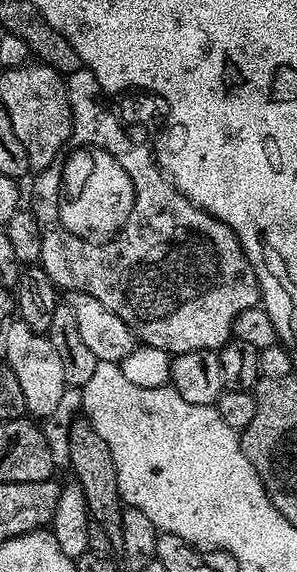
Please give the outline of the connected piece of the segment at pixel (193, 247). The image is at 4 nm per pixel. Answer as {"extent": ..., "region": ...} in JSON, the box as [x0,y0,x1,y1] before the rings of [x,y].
{"extent":[31,137,261,356],"region":[[[132,137],[126,142],[99,142],[99,144],[107,144],[123,162],[123,150],[134,150],[129,154],[129,162],[123,162],[125,168],[133,174],[135,178],[135,200],[129,208],[129,226],[125,228],[125,234],[119,242],[107,244],[107,246],[87,246],[81,244],[71,228],[63,228],[59,225],[59,160],[56,158],[51,165],[36,175],[37,183],[33,186],[33,203],[31,209],[37,215],[39,220],[39,228],[41,229],[41,239],[43,240],[43,248],[41,249],[40,266],[47,272],[47,276],[51,276],[51,280],[58,288],[65,292],[76,292],[78,294],[86,294],[87,296],[95,296],[95,300],[99,300],[106,308],[111,308],[111,312],[115,312],[115,316],[119,316],[119,320],[123,320],[132,328],[134,335],[144,345],[154,346],[155,348],[163,349],[170,356],[176,356],[183,352],[195,352],[196,350],[211,350],[214,352],[220,351],[221,347],[233,337],[233,325],[241,312],[247,312],[247,308],[258,305],[261,302],[261,284],[257,281],[257,274],[253,270],[253,266],[247,260],[245,249],[241,247],[241,241],[235,236],[233,229],[227,224],[220,222],[215,216],[205,213],[193,203],[187,200],[187,196],[183,196],[174,190],[173,183],[165,177],[161,167],[150,165],[146,151]]]}

